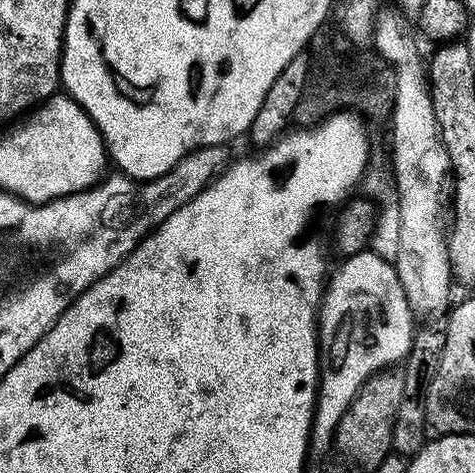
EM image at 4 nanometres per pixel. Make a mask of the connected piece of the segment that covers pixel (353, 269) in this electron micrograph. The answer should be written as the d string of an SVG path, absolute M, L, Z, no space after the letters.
M374 252L352 254L340 262L343 263L340 264L339 271L330 275L323 291L323 301L319 303L319 388L315 395L315 414L311 417L309 450L312 455L332 449L335 429L339 426L341 416L355 399L355 393L359 391L361 384L365 384L365 380L377 371L402 363L411 347L413 315L394 265Z

